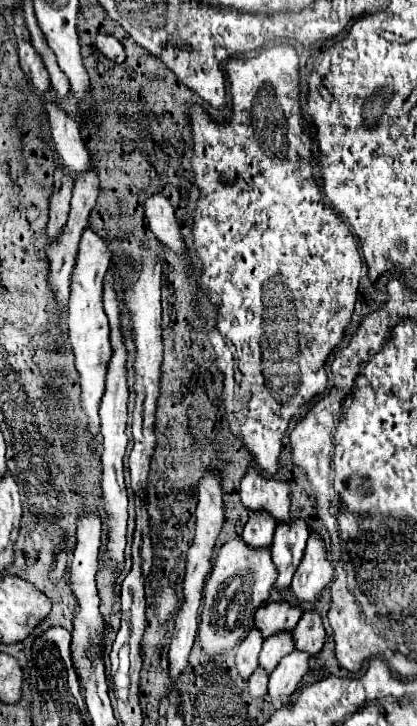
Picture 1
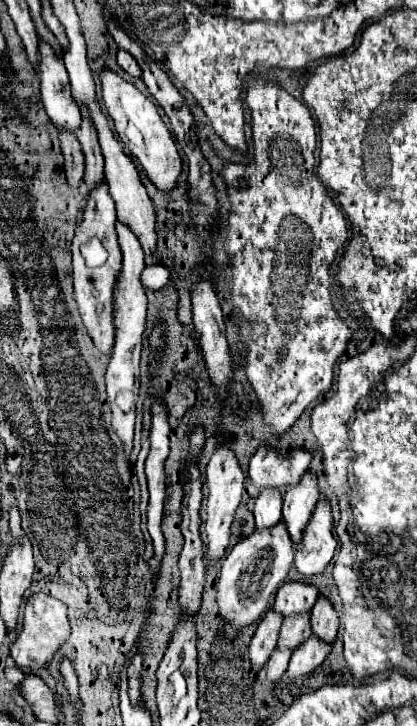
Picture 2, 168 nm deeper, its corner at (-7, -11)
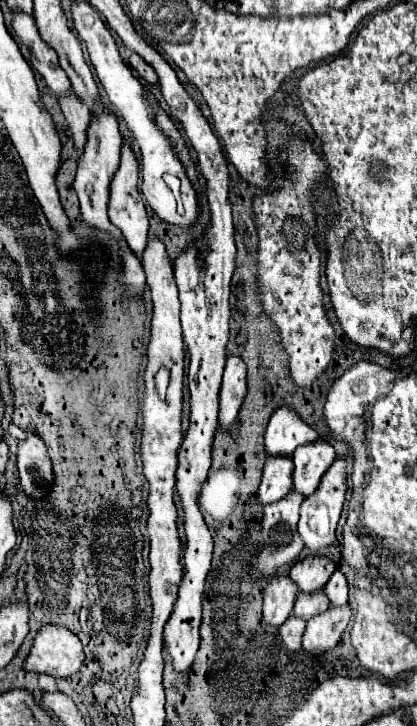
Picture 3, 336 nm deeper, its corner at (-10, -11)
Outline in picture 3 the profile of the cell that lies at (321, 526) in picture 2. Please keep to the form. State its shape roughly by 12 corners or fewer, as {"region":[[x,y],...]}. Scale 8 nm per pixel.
{"region":[[337,455],[301,505],[299,535],[311,553],[335,541],[347,491]]}

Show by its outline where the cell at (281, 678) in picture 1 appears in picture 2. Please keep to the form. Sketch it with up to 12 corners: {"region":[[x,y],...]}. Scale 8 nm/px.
{"region":[[312,635],[292,653],[286,677],[302,679],[332,647]]}

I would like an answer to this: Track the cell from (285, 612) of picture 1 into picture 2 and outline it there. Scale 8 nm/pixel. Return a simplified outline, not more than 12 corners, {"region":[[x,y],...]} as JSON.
{"region":[[284,583],[274,611],[280,615],[310,613],[318,589]]}

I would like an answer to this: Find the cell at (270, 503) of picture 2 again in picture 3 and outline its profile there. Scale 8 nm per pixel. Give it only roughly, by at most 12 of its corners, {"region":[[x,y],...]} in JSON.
{"region":[[269,459],[259,501],[279,501],[291,491],[291,459]]}

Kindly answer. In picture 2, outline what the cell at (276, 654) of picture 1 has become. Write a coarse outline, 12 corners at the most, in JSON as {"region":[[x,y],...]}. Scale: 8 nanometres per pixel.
{"region":[[310,615],[282,621],[278,647],[294,651],[310,637]]}

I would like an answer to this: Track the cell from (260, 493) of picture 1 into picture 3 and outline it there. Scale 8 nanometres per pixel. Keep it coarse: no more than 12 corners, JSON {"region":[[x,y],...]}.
{"region":[[291,407],[269,419],[269,455],[291,455],[319,435]]}

